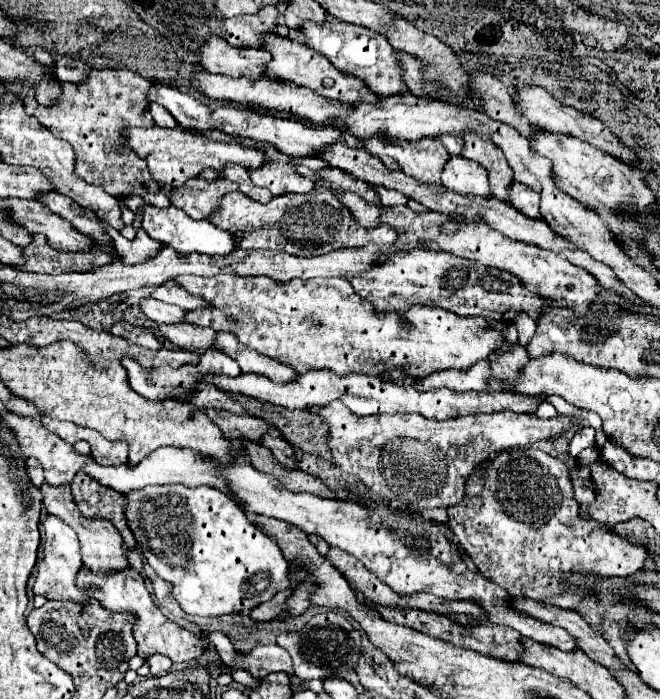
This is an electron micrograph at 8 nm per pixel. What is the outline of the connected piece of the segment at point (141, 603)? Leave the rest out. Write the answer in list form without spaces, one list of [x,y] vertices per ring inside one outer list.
[[[82,567],[76,575],[76,585],[90,599],[96,599],[104,609],[108,609],[112,613],[132,613],[136,617],[132,633],[138,643],[138,657],[142,657],[142,659],[148,659],[150,655],[160,653],[160,655],[166,655],[168,659],[172,659],[174,663],[184,663],[184,661],[198,659],[208,649],[206,639],[182,629],[180,625],[172,623],[170,619],[166,619],[162,615],[162,611],[152,601],[152,595],[148,593],[148,589],[144,585],[142,575],[132,567],[116,571],[116,573],[108,573],[106,577],[94,575],[88,567]]]

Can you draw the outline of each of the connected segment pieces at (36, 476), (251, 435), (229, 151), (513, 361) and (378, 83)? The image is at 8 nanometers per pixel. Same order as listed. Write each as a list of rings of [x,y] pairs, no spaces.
[[[26,459],[26,469],[28,469],[28,477],[32,481],[32,485],[42,485],[44,483],[44,473],[42,473],[42,467],[38,465],[38,461],[34,459]]]
[[[206,409],[204,411],[224,433],[226,439],[230,441],[258,441],[268,429],[272,429],[272,423],[252,417],[252,415],[230,415],[226,411],[216,411],[216,409]]]
[[[136,127],[126,129],[126,137],[130,147],[144,159],[150,167],[150,173],[160,183],[186,183],[188,179],[200,177],[204,169],[214,169],[218,177],[224,177],[224,167],[228,163],[242,165],[244,169],[258,169],[266,163],[266,157],[256,147],[244,147],[236,141],[212,141],[208,137],[200,137],[194,133],[186,133],[182,127],[164,129],[164,127]]]
[[[504,341],[502,347],[496,349],[496,351],[492,351],[490,357],[488,357],[492,375],[494,375],[494,377],[510,377],[510,379],[514,379],[514,377],[520,373],[520,367],[522,367],[528,359],[530,359],[530,357],[528,357],[528,353],[526,353],[526,349],[524,349],[522,345],[518,345],[518,343],[512,345],[512,343],[508,343],[508,341]]]
[[[328,19],[324,27],[306,25],[306,29],[302,29],[302,33],[308,37],[308,47],[314,47],[318,53],[322,53],[338,71],[360,79],[378,97],[410,93],[410,87],[406,85],[406,81],[402,77],[402,65],[396,59],[394,51],[390,49],[390,43],[382,35],[378,35],[366,27],[350,25],[350,23],[336,21],[336,19]]]

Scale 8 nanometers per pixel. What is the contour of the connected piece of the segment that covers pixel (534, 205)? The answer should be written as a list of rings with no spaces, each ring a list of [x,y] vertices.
[[[516,183],[516,185],[510,187],[510,197],[512,197],[512,205],[522,215],[532,217],[532,219],[540,217],[540,197],[530,187],[524,187],[524,185]]]

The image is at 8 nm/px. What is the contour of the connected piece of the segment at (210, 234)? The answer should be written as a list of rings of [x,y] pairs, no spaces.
[[[130,195],[126,197],[124,205],[134,211],[134,213],[142,213],[142,229],[156,241],[166,243],[174,249],[178,249],[178,253],[206,253],[206,255],[228,255],[234,251],[234,237],[230,237],[230,233],[214,227],[212,223],[208,223],[206,219],[196,221],[186,217],[186,213],[182,213],[178,207],[170,205],[170,207],[154,207],[154,205],[146,205],[144,199],[140,195]]]

